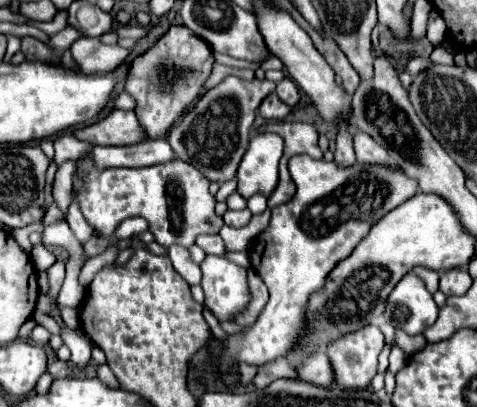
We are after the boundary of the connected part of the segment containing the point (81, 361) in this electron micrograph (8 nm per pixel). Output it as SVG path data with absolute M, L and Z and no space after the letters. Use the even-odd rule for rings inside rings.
M56 316L54 320L60 324L60 328L62 328L62 340L64 340L64 344L70 348L70 352L72 352L72 358L70 358L70 360L78 366L78 370L86 368L86 366L90 364L90 360L92 360L92 358L90 358L92 346L88 344L88 340L84 340L82 336L78 336L74 328L68 328L68 326L60 320L60 316Z

